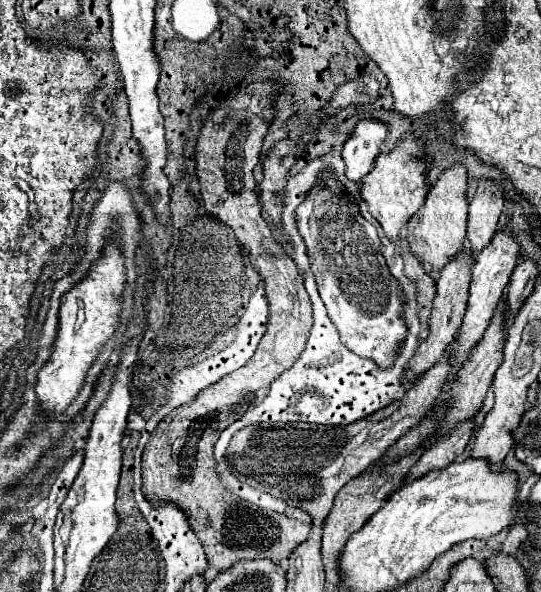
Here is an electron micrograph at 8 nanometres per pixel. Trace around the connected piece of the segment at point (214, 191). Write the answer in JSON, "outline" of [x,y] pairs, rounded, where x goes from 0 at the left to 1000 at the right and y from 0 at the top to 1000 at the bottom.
{"outline":[[[506,133],[466,137],[429,154],[421,167],[384,191],[362,242],[362,296],[381,356],[436,394],[470,458],[488,471],[499,519],[495,559],[451,620],[373,657],[355,677],[311,698],[277,735],[262,765],[266,840],[277,850],[325,850],[325,856],[348,870],[355,897],[362,897],[366,910],[373,914],[384,951],[403,965],[414,965],[440,948],[462,944],[499,941],[506,951],[514,951],[518,944],[532,941],[558,914],[566,914],[573,900],[573,887],[562,880],[510,863],[492,867],[466,860],[462,850],[436,843],[436,836],[429,836],[429,829],[407,816],[407,799],[399,796],[399,779],[392,769],[407,731],[429,711],[444,708],[466,684],[477,684],[495,667],[503,644],[547,613],[577,556],[577,515],[558,468],[543,441],[532,438],[532,427],[503,400],[499,380],[484,367],[473,306],[466,296],[470,282],[477,279],[484,238],[510,194],[503,167],[525,154],[525,140]]]}

